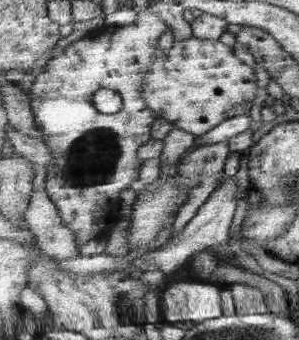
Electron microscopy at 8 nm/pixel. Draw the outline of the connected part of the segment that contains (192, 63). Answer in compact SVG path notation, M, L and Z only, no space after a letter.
M193 36L187 40L174 41L168 50L157 49L155 63L144 81L144 99L156 112L155 116L161 121L169 122L172 128L181 128L197 137L231 118L247 114L259 90L255 71L235 55L234 49L220 40L203 40Z

